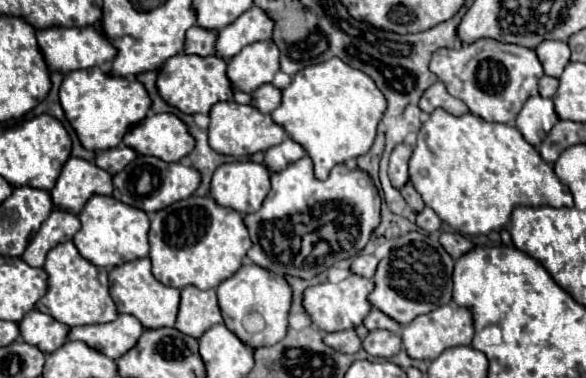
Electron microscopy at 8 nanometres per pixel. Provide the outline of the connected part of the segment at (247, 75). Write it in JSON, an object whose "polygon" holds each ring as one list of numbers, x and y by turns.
{"polygon":[[272,40,244,46,228,60,228,78,234,88,254,92,258,86,272,82,280,68,280,50]]}

